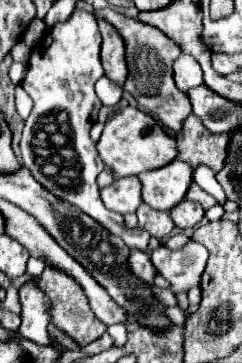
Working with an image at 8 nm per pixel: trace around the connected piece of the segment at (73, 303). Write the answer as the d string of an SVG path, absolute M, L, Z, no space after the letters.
M46 266L46 270L42 272L40 276L40 282L38 286L46 292L46 296L52 300L52 324L58 326L62 332L66 332L68 336L72 336L78 344L86 346L94 340L98 340L104 332L106 332L106 326L100 324L100 320L96 320L94 312L90 310L90 304L88 304L88 298L82 290L82 286L66 272L58 270L58 268L52 268L52 266Z

